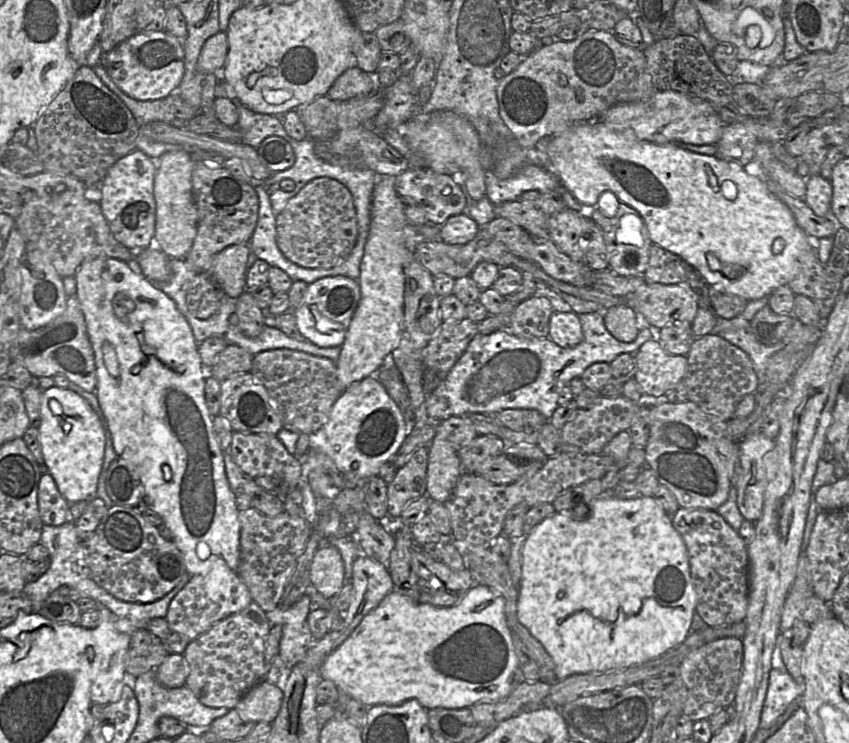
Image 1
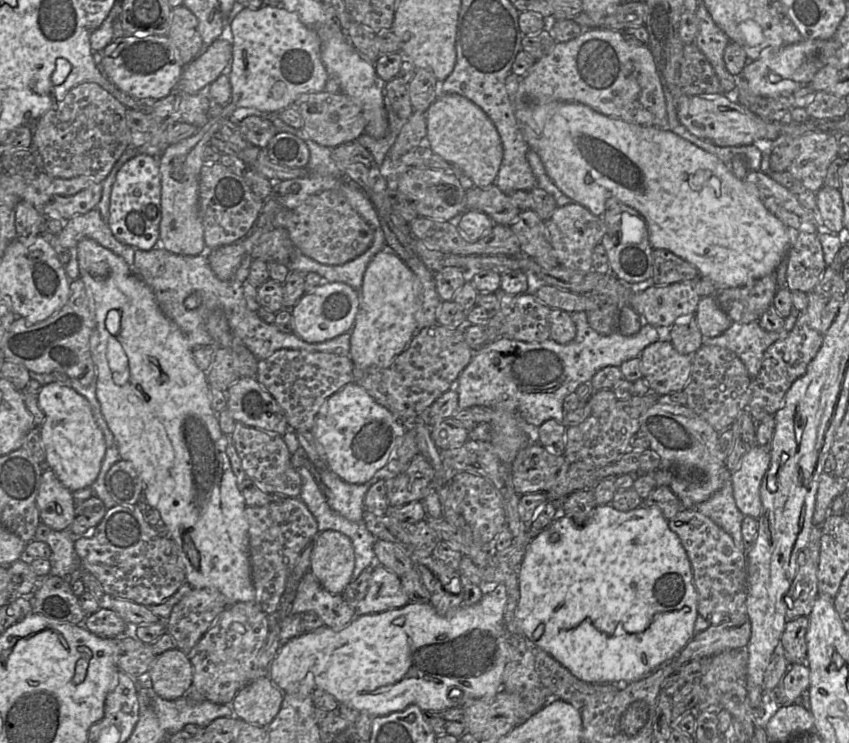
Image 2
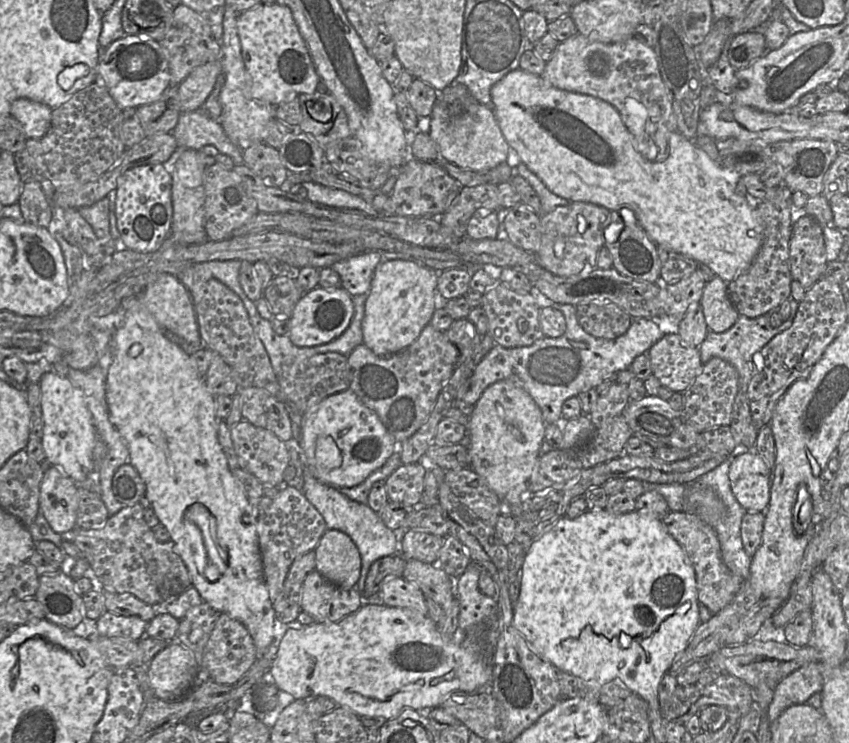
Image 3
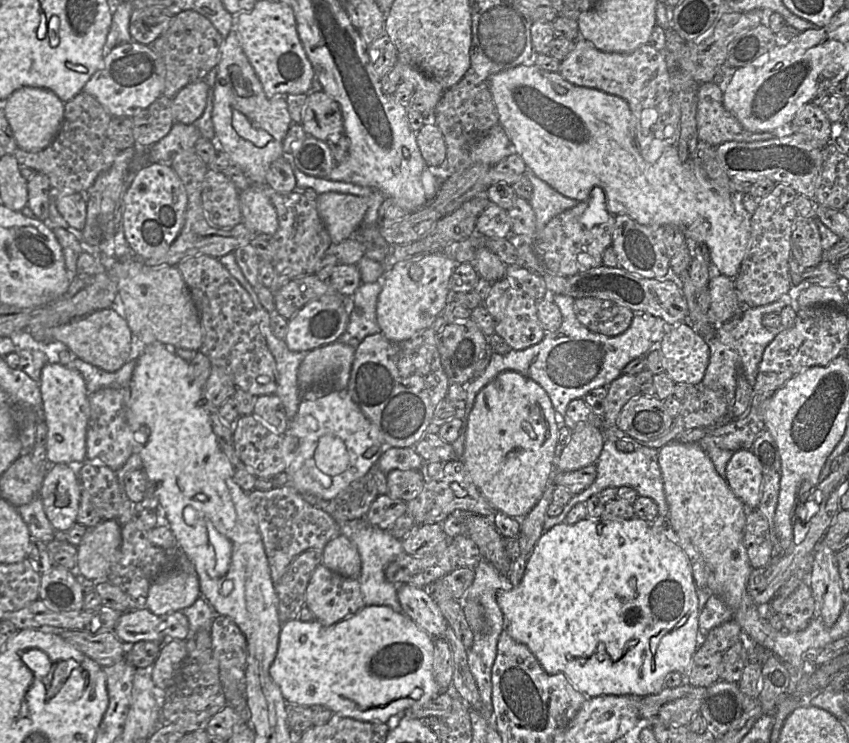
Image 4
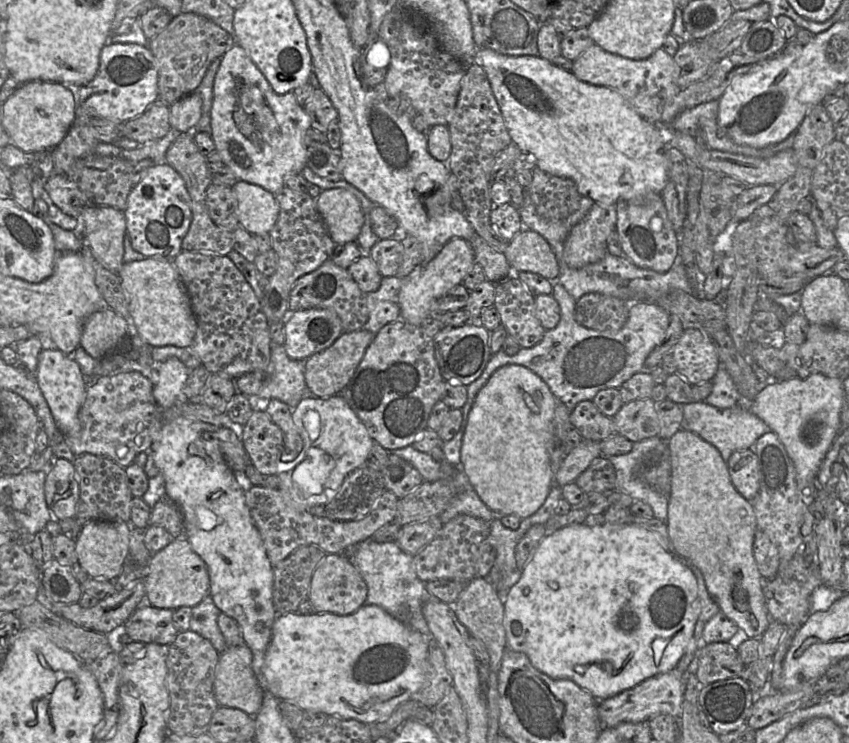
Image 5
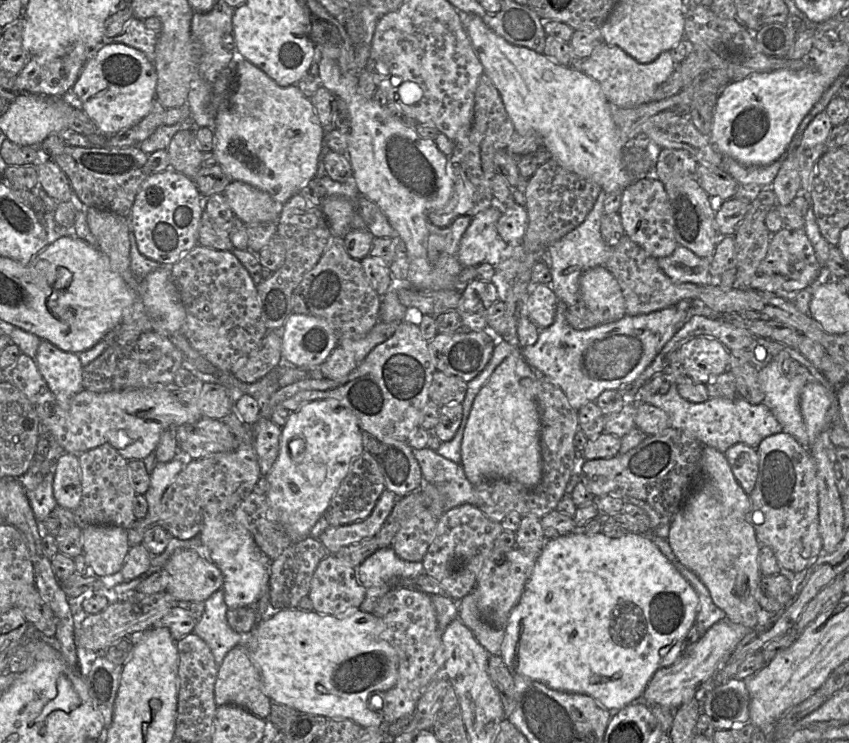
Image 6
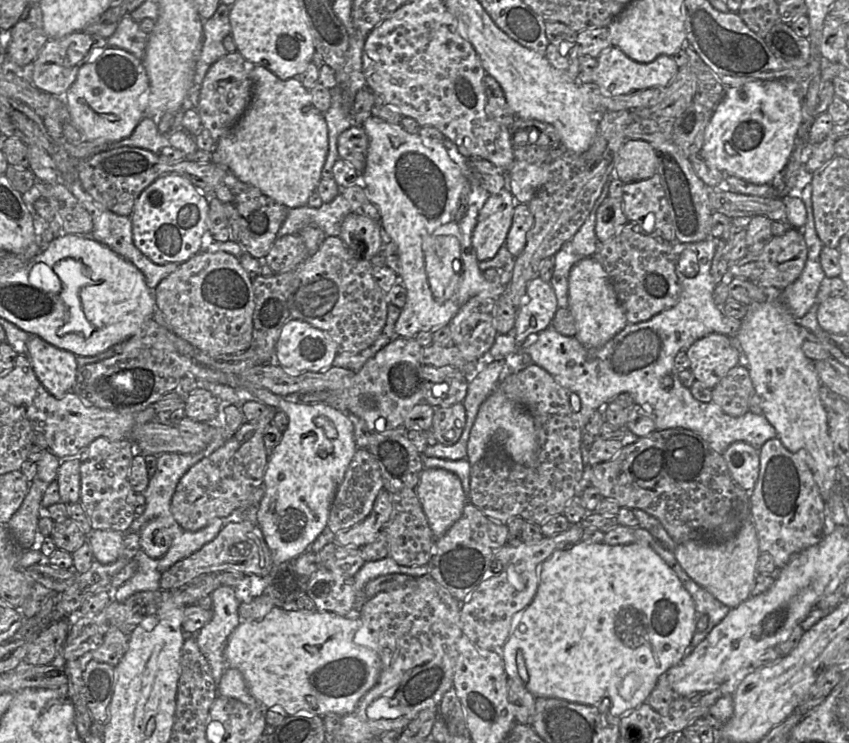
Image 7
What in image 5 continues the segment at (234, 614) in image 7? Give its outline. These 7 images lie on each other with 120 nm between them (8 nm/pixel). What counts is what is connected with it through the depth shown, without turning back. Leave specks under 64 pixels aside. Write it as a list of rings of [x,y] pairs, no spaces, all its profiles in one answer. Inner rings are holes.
[[[207,595],[199,604],[192,607],[189,629],[206,638],[221,654],[226,650],[227,644],[217,622],[220,613],[212,597]]]

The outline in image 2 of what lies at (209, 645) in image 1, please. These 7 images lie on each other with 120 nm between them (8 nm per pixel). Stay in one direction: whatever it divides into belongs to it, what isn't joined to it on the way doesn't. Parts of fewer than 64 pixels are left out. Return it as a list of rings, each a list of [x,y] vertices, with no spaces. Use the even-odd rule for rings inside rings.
[[[257,602],[230,604],[187,654],[192,664],[192,686],[215,704],[230,705],[236,694],[249,682],[259,678],[255,675],[255,659],[264,645],[270,630],[270,616]]]

